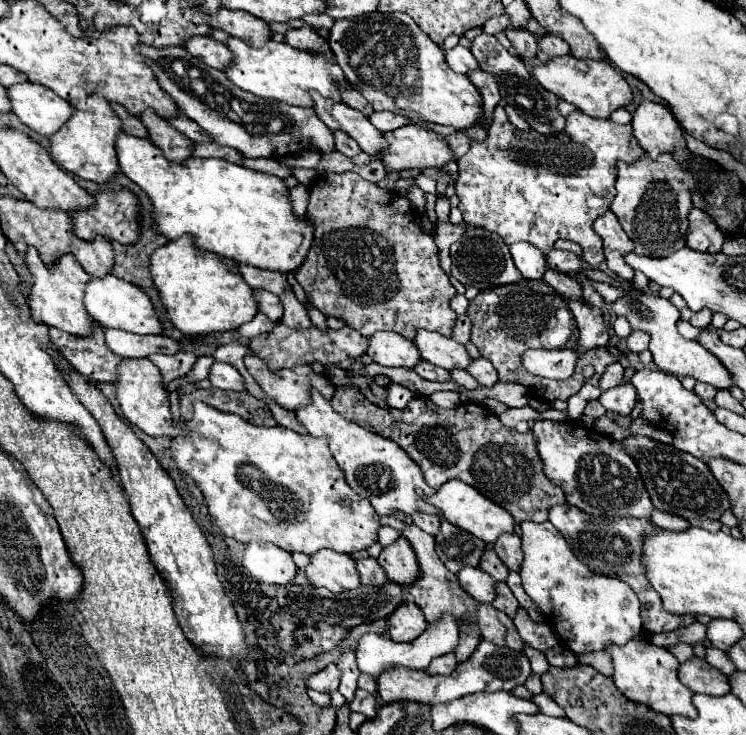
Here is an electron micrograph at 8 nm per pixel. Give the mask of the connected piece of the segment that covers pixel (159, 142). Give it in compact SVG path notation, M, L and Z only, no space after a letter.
M143 110L139 114L139 118L143 120L143 124L149 132L149 140L163 152L165 158L183 162L185 158L191 156L193 142L187 140L187 136L183 136L175 128L171 128L171 124L165 118L161 118L159 114L155 114L151 110Z

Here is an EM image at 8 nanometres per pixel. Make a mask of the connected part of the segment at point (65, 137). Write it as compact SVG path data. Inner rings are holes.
M89 96L87 100L89 100L89 110L75 110L67 120L67 124L59 128L59 132L51 134L49 138L51 158L65 172L71 172L79 178L93 182L107 182L119 170L113 146L115 146L115 136L121 132L121 124L107 100L95 96Z

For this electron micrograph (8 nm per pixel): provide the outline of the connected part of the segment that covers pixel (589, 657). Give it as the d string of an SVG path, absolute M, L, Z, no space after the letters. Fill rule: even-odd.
M585 652L585 654L579 654L577 658L579 658L581 664L591 664L591 666L595 666L595 668L597 668L601 674L605 674L605 676L611 676L611 674L613 674L611 658L609 658L609 654L605 654L605 652Z

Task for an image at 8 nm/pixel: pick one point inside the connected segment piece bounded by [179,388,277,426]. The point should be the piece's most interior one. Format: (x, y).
(255, 411)

